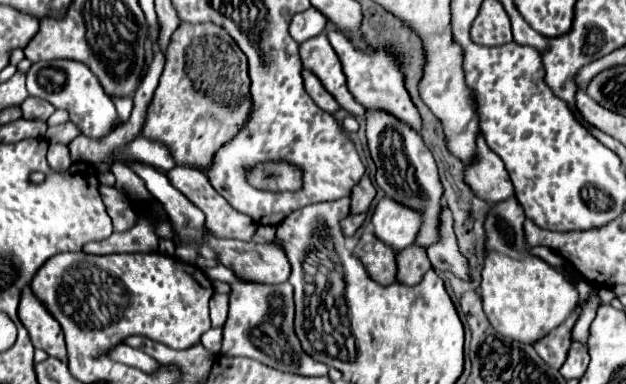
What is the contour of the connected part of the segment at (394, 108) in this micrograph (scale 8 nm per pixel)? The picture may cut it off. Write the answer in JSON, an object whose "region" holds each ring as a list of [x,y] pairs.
{"region":[[[336,30],[328,32],[328,42],[330,46],[334,48],[334,52],[338,54],[340,58],[340,64],[342,64],[342,72],[346,76],[346,84],[348,84],[348,90],[350,94],[364,106],[364,108],[374,108],[374,110],[386,110],[390,114],[394,114],[396,118],[400,118],[402,122],[406,122],[410,128],[414,130],[420,130],[422,122],[420,122],[420,114],[418,110],[414,108],[406,88],[404,88],[404,76],[402,72],[398,70],[398,62],[392,54],[386,54],[386,52],[380,52],[376,50],[374,56],[366,56],[364,52],[358,52],[352,42],[338,34]]]}

